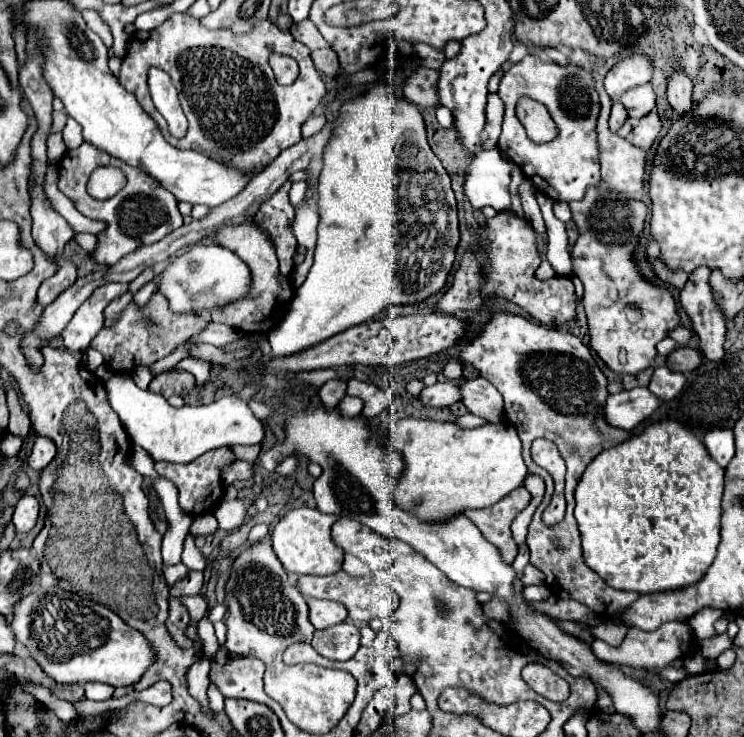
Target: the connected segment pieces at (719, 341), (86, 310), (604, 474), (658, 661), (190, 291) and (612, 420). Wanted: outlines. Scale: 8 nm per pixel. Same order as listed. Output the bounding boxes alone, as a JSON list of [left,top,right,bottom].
[[680,268,726,360],[62,282,128,352],[574,420,724,594],[590,620,695,668],[156,242,250,314],[604,388,660,430]]

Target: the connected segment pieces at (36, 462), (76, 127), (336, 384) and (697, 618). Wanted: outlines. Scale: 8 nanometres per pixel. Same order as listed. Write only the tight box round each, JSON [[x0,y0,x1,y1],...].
[[28,436,56,472],[62,118,84,150],[320,380,346,410],[688,608,722,640]]

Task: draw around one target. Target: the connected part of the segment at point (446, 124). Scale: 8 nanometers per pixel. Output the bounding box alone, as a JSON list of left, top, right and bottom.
[436,106,454,128]

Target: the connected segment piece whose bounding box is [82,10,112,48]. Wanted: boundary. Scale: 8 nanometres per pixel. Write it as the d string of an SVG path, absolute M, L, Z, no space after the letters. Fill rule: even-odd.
M82 10L82 18L84 18L86 26L88 26L90 30L94 30L94 32L104 40L104 44L110 48L110 46L112 46L112 34L110 34L108 24L100 18L100 14L98 14L96 10Z

